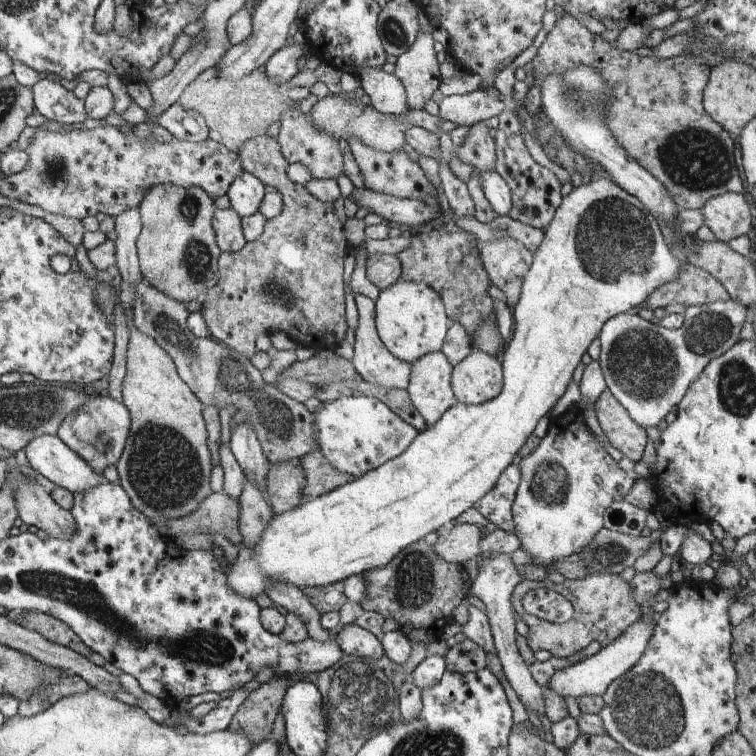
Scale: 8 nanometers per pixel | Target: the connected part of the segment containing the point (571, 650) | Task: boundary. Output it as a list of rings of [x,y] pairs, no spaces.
[[[602,572],[590,573],[588,576],[582,576],[580,579],[566,578],[562,583],[552,584],[552,590],[559,592],[567,598],[572,604],[574,614],[570,622],[566,624],[552,624],[545,620],[540,620],[536,616],[528,614],[518,596],[526,596],[532,588],[538,588],[538,582],[528,582],[524,580],[514,587],[512,594],[512,606],[528,627],[528,633],[525,639],[533,653],[546,650],[552,657],[566,659],[580,650],[584,650],[592,641],[598,641],[602,647],[610,644],[616,637],[620,636],[626,628],[634,624],[638,618],[641,618],[641,608],[634,602],[629,582],[626,582],[620,576],[620,573],[602,574]]]

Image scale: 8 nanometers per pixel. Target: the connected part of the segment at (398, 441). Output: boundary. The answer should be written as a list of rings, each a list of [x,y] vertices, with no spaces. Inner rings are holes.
[[[356,396],[330,400],[313,414],[320,449],[334,468],[354,476],[354,479],[396,459],[412,446],[414,439],[420,434],[412,424],[402,420],[401,416],[374,397]]]

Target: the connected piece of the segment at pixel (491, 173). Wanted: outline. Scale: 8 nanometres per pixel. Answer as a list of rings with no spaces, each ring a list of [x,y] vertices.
[[[479,170],[478,174],[482,190],[492,210],[500,216],[508,215],[512,208],[512,195],[508,183],[496,170]]]

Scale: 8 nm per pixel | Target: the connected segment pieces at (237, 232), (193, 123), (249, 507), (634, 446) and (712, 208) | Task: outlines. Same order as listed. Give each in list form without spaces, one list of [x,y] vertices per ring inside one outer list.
[[[232,207],[217,210],[213,228],[222,252],[236,253],[245,247],[247,240],[244,238],[241,216]]]
[[[176,101],[156,120],[158,125],[168,130],[180,141],[198,142],[208,139],[208,127],[205,119],[197,110],[185,110],[180,102]]]
[[[247,475],[244,476],[244,490],[239,498],[238,532],[239,539],[244,545],[254,546],[262,532],[268,528],[274,515],[271,506],[260,488],[256,488],[254,482],[250,482]]]
[[[608,386],[596,400],[594,410],[611,446],[620,451],[623,457],[637,463],[648,444],[645,428],[633,420],[619,400],[614,400],[613,391]]]
[[[729,192],[711,198],[700,212],[705,225],[724,243],[752,233],[751,210],[743,194]]]

